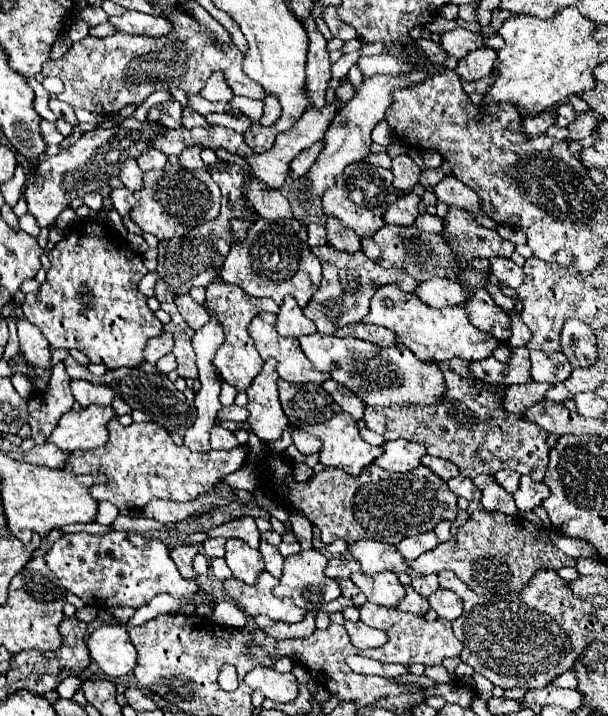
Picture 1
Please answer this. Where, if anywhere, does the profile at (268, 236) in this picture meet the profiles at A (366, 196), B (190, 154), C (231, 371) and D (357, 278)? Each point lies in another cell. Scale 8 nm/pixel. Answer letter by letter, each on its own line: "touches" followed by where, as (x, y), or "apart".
A: apart
B: apart
C: touches (240, 288)
D: touches (321, 275)

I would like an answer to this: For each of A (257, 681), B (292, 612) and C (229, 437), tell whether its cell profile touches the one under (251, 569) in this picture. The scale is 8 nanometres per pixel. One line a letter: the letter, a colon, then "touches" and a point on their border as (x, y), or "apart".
A: apart
B: touches (245, 582)
C: apart

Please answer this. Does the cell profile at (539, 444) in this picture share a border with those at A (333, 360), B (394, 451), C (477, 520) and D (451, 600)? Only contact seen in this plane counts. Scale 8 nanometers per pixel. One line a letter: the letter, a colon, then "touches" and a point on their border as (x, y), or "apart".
A: touches (418, 405)
B: touches (411, 441)
C: apart
D: apart

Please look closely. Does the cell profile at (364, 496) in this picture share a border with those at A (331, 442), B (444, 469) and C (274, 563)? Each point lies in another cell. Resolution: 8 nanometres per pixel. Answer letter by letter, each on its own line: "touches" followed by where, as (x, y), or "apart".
A: touches (347, 472)
B: touches (433, 472)
C: apart

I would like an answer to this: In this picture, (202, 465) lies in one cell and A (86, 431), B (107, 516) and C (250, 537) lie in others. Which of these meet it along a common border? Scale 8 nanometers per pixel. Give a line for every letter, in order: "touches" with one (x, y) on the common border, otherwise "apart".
A: touches (99, 446)
B: touches (111, 503)
C: apart

